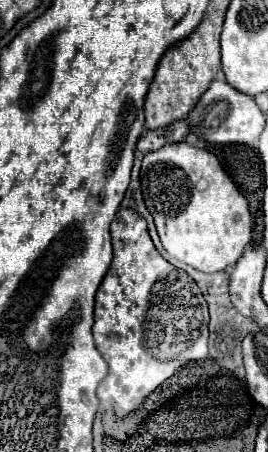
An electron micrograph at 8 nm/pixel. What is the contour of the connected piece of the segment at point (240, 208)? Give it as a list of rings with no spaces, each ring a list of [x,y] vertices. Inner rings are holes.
[[[188,141],[164,145],[162,149],[152,151],[142,159],[140,181],[144,201],[154,217],[160,241],[172,257],[204,273],[224,271],[226,267],[232,267],[240,259],[246,243],[252,237],[252,215],[248,211],[248,201],[240,195],[240,191],[226,175],[218,157],[212,151],[194,147]]]

